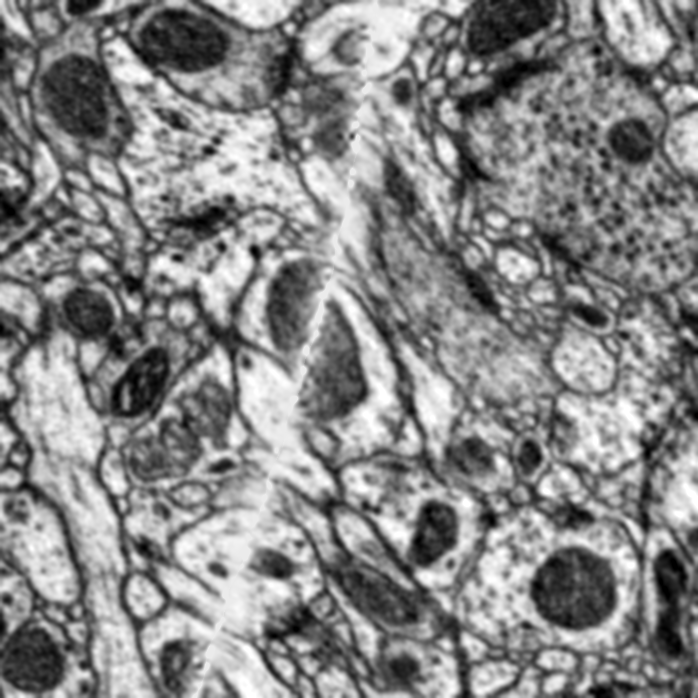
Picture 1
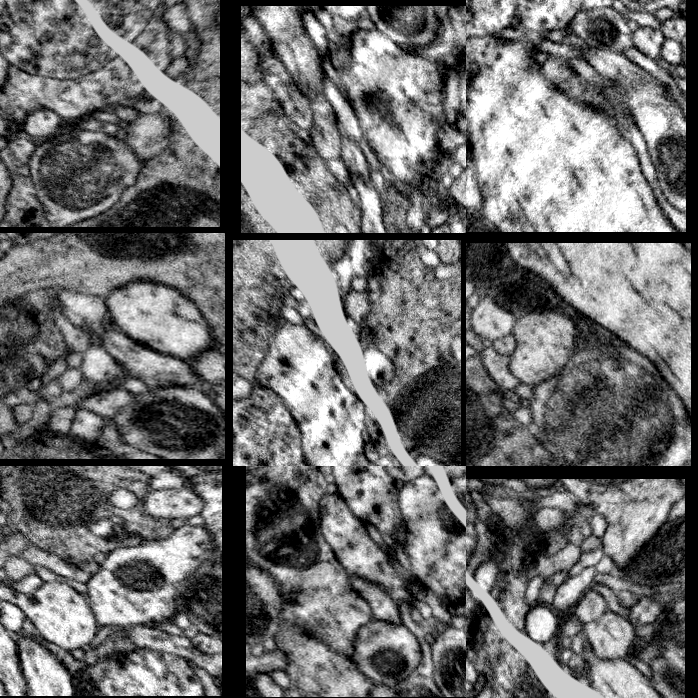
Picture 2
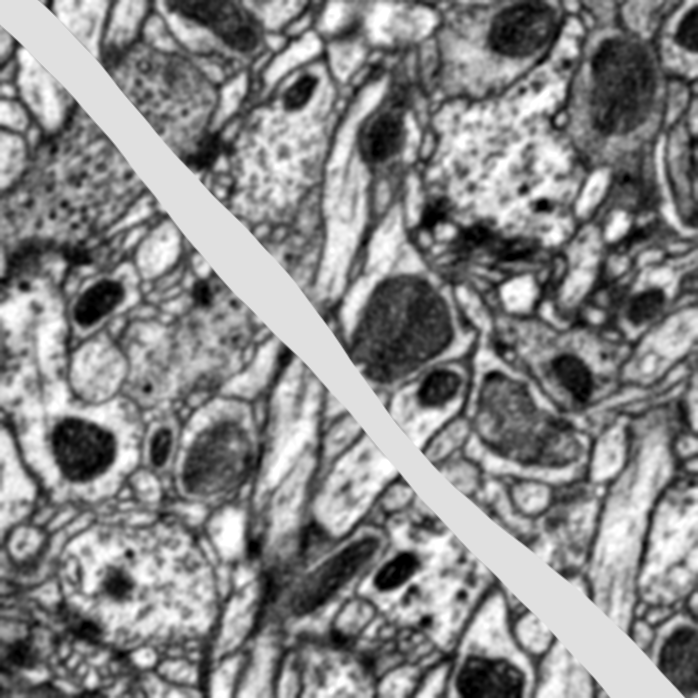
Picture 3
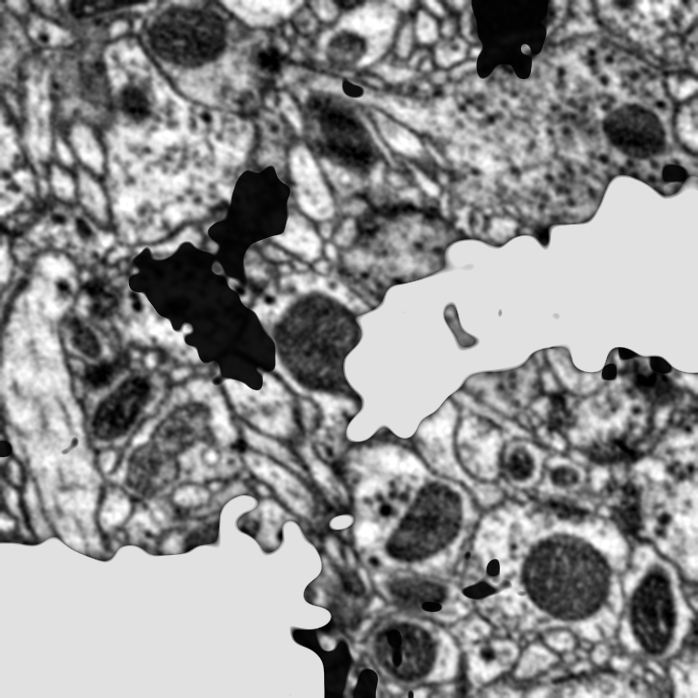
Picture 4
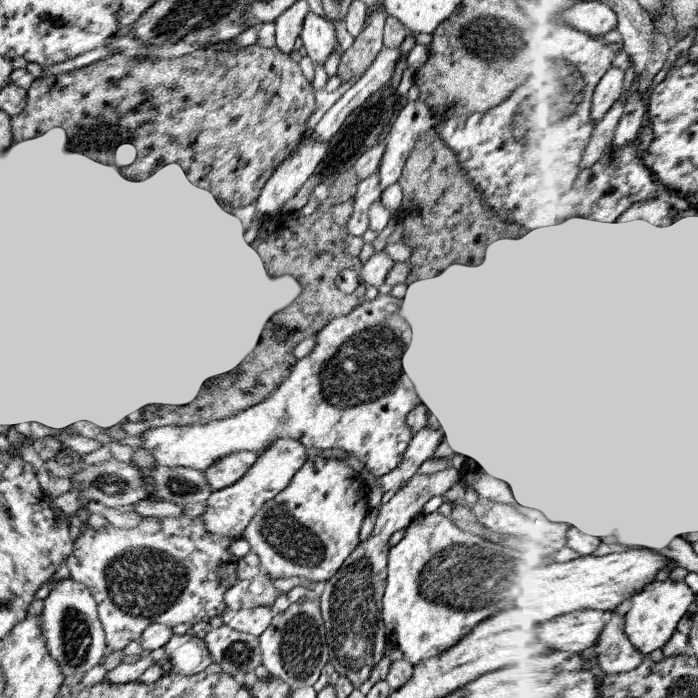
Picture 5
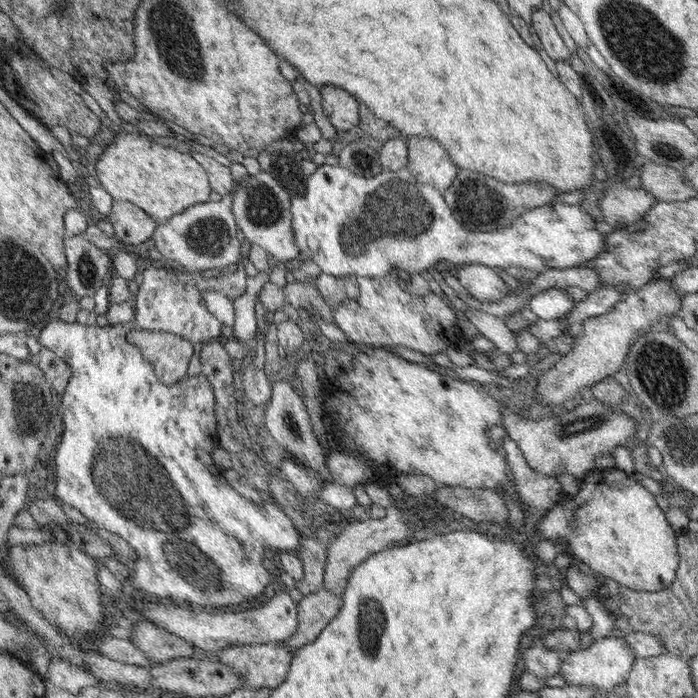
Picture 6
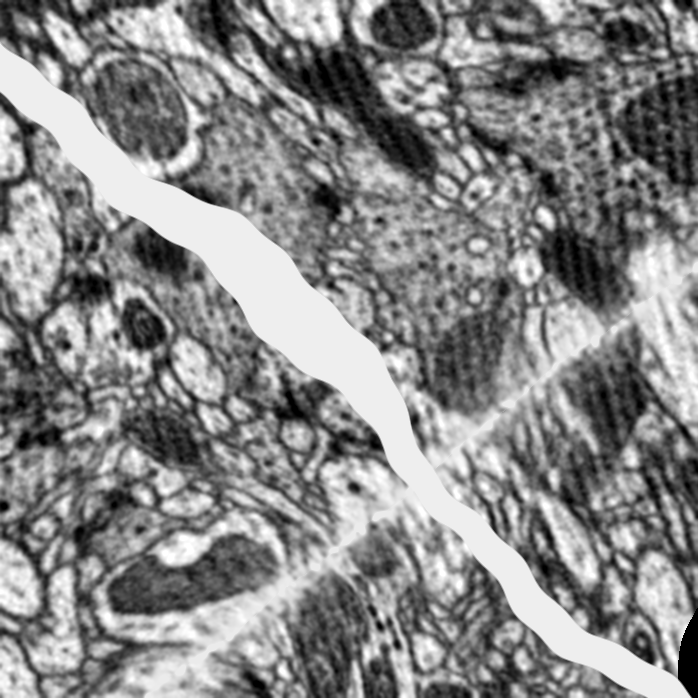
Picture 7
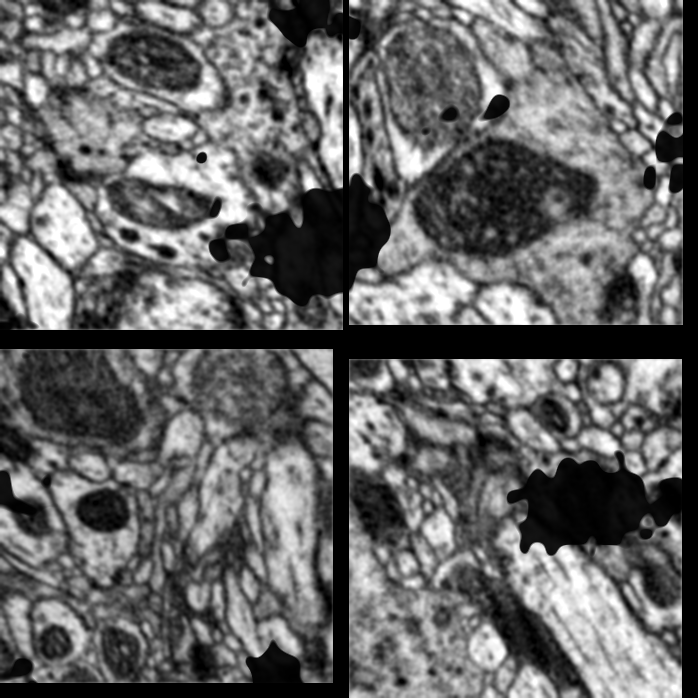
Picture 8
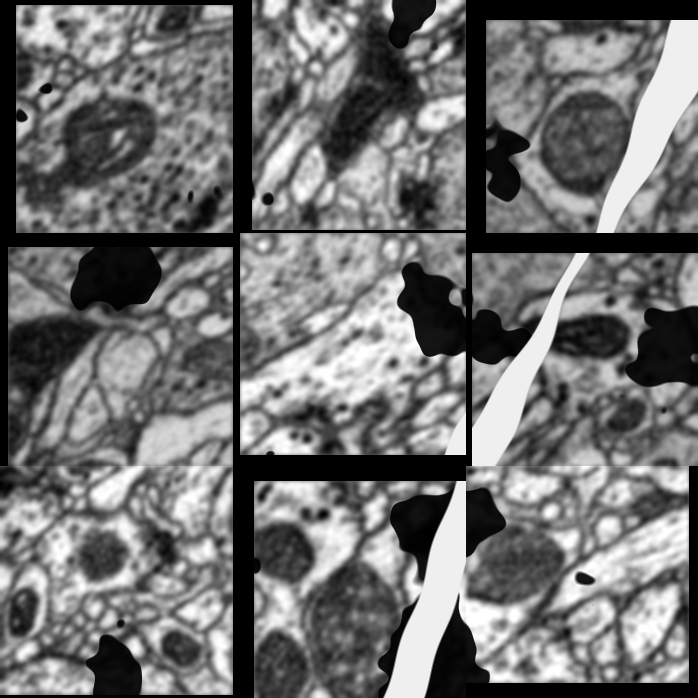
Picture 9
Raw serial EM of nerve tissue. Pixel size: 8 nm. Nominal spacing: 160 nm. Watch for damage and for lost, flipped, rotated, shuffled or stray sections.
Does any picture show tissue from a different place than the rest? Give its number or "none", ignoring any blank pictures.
6

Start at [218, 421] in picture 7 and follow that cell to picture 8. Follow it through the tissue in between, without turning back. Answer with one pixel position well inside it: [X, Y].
[179, 20]

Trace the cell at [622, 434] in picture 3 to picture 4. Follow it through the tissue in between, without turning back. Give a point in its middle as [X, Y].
[115, 507]

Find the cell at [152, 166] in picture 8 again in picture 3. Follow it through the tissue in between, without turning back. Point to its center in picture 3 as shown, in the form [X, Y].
[433, 581]

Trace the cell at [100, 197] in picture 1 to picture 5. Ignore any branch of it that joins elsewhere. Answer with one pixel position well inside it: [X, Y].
[602, 142]

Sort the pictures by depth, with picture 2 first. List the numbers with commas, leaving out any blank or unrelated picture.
2, 8, 7, 9, 5, 4, 1, 3

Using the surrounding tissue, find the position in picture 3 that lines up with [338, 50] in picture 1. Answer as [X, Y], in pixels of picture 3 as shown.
[383, 40]

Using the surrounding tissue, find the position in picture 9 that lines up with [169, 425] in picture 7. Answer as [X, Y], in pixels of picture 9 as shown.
[566, 434]

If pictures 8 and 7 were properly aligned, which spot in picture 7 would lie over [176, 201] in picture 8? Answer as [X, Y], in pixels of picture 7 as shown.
[193, 577]

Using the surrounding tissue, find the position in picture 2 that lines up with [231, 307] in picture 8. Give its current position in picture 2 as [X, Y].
[207, 680]

